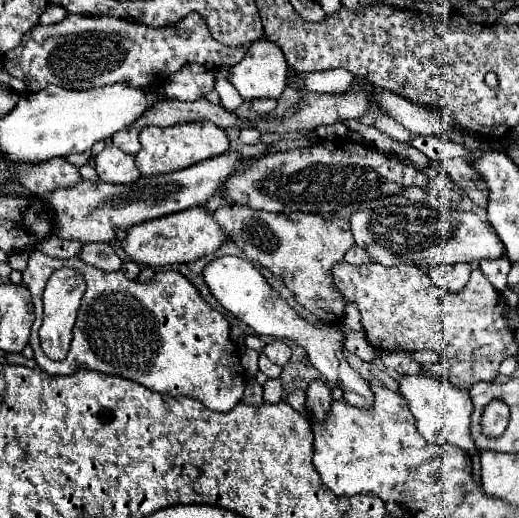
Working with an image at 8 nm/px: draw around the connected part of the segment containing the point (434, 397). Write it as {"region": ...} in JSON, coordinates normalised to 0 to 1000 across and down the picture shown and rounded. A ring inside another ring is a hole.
{"region":[[[815,724],[773,728],[769,732],[769,759],[788,774],[788,790],[803,809],[803,828],[823,847],[823,855],[857,851],[865,859],[892,867],[892,871],[904,871],[911,898],[911,925],[917,932],[925,932],[925,882],[921,867],[915,863],[915,851],[908,844],[911,778],[908,778],[904,759],[873,747],[869,739],[846,736],[838,728],[815,728]]]}

